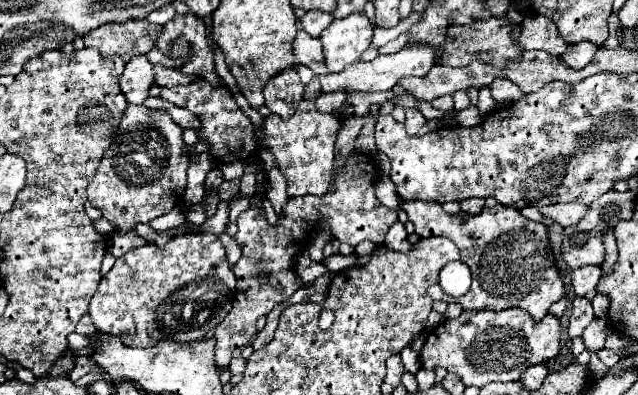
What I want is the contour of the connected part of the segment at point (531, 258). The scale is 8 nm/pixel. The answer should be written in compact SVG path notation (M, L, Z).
M490 197L480 215L448 215L442 205L426 201L404 201L402 209L414 223L418 237L448 237L460 249L460 261L472 271L472 285L462 297L448 297L440 285L432 285L428 295L446 303L460 303L462 309L492 309L504 311L510 307L526 309L534 321L540 321L552 303L564 295L564 283L556 269L556 261L550 251L548 233L542 223L526 219L518 209L496 205Z

